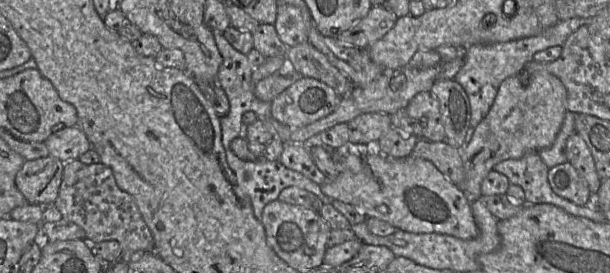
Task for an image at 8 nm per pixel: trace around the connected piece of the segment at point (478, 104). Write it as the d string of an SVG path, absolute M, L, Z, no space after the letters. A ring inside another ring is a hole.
M573 17L559 21L540 34L532 37L494 44L474 44L468 47L465 64L455 76L455 80L468 95L471 108L470 128L465 143L468 144L475 127L488 114L501 83L508 77L522 73L527 63L533 61L535 53L554 46L563 46L567 38L589 19Z

